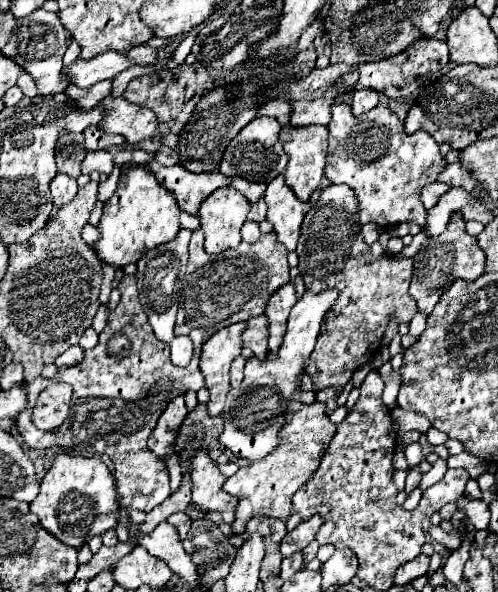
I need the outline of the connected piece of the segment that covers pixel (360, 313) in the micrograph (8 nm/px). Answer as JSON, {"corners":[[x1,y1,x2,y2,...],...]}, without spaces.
{"corners":[[345,185,325,187,319,201,311,205,309,213,305,215,297,245,299,269,303,269,301,275,307,289,339,291,339,299,321,325,317,345,305,361,305,373,313,381,313,391,333,387,337,395,341,395,355,369,369,363,381,349,381,337,389,317,395,315,397,321,411,321,417,313,417,307,409,295,413,259,377,259,369,249,371,247,363,241,361,223,357,219,355,191]]}

